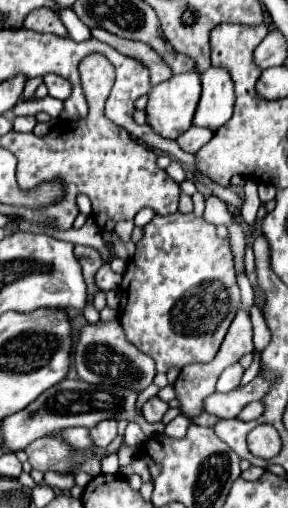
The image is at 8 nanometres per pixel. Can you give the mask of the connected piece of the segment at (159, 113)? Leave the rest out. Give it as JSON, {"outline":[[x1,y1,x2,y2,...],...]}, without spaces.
{"outline":[[189,71,183,75,173,75,169,81,155,85,149,91,149,101,145,107,149,127,165,139,177,139,181,133,185,133,191,127,199,97,201,97,201,81,195,71]]}

